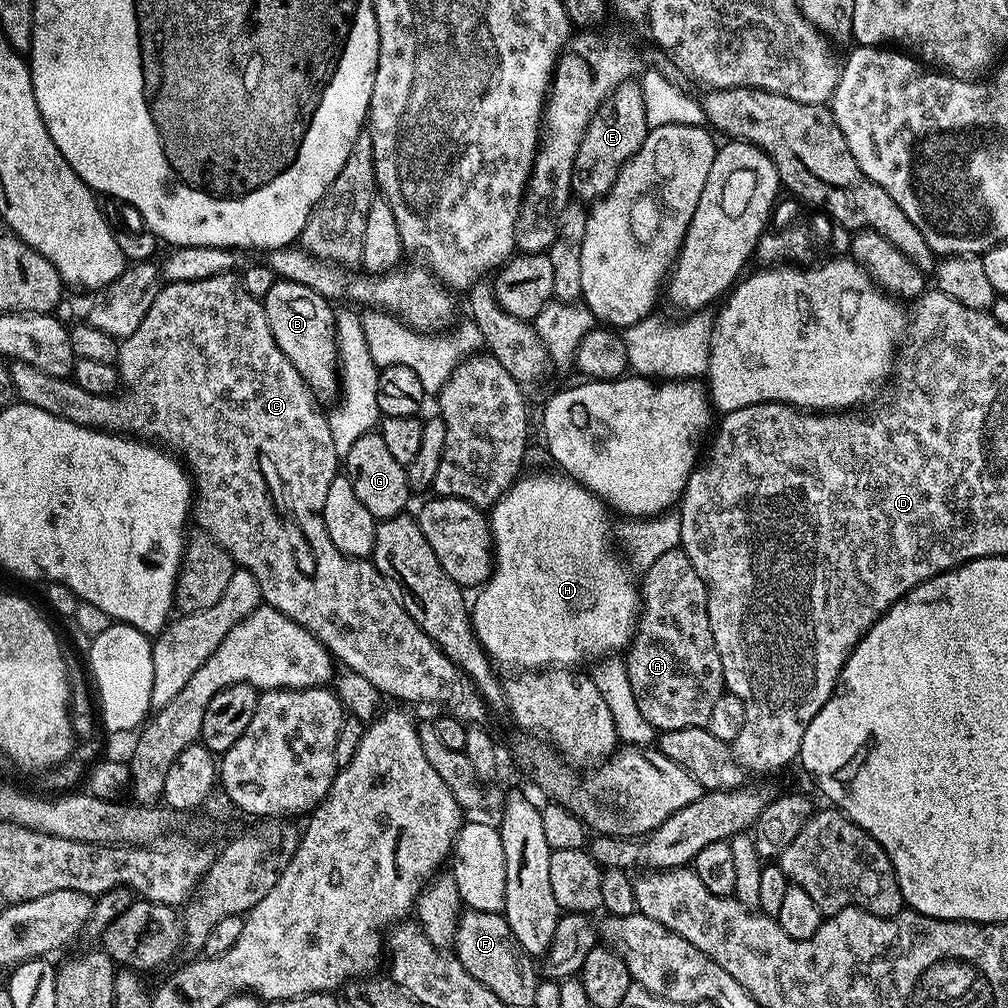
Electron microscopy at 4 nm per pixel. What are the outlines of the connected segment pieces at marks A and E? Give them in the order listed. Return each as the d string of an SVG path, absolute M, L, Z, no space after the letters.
M681 547L666 550L666 554L650 565L643 576L644 584L642 580L639 589L642 607L626 652L630 690L634 690L634 698L638 698L638 710L642 710L642 718L660 732L705 727L716 700L715 695L708 696L708 671L718 661L718 646L714 642L708 613L708 583L700 577L698 570L694 570Z
M639 83L620 84L597 110L578 148L572 178L575 199L580 202L595 202L602 199L614 186L625 162L640 149L649 131Z

